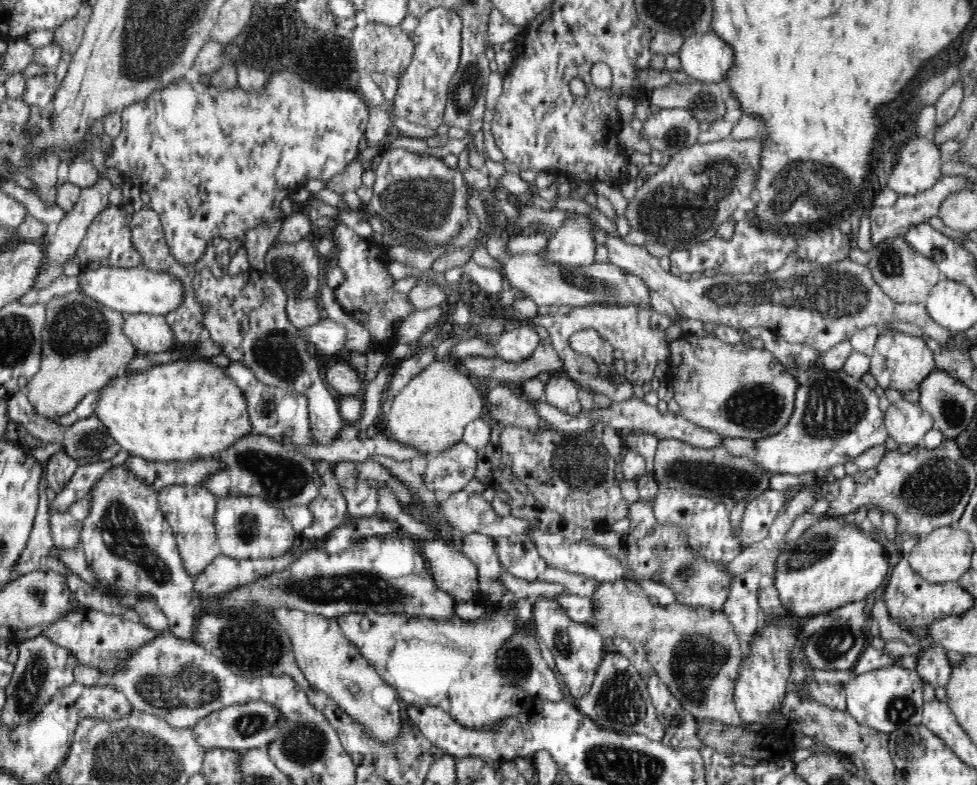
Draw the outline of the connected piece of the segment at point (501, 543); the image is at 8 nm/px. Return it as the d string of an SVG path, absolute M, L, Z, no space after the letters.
M529 530L523 536L500 537L496 543L499 562L512 576L522 578L526 582L534 582L547 570L548 565L540 557L536 545L529 536Z

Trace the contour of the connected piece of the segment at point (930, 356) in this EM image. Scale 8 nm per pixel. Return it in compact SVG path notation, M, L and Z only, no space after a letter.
M886 330L877 336L874 350L869 356L869 371L883 389L896 388L902 394L909 390L918 390L923 378L936 369L934 353L922 337L906 332Z

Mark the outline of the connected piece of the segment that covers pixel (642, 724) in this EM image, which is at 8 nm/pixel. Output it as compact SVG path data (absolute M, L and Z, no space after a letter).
M618 652L609 653L603 657L591 689L578 699L575 705L578 710L594 719L595 723L605 727L606 730L643 734L654 741L660 741L665 733L641 671L630 662L629 658Z

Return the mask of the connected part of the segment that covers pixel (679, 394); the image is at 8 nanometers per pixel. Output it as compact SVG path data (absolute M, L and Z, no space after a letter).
M694 336L694 344L686 340L670 340L668 372L673 387L674 402L680 406L681 415L689 422L724 438L763 440L781 433L793 418L794 402L800 382L784 370L780 361L768 349L752 347L748 342L724 343L715 336Z

